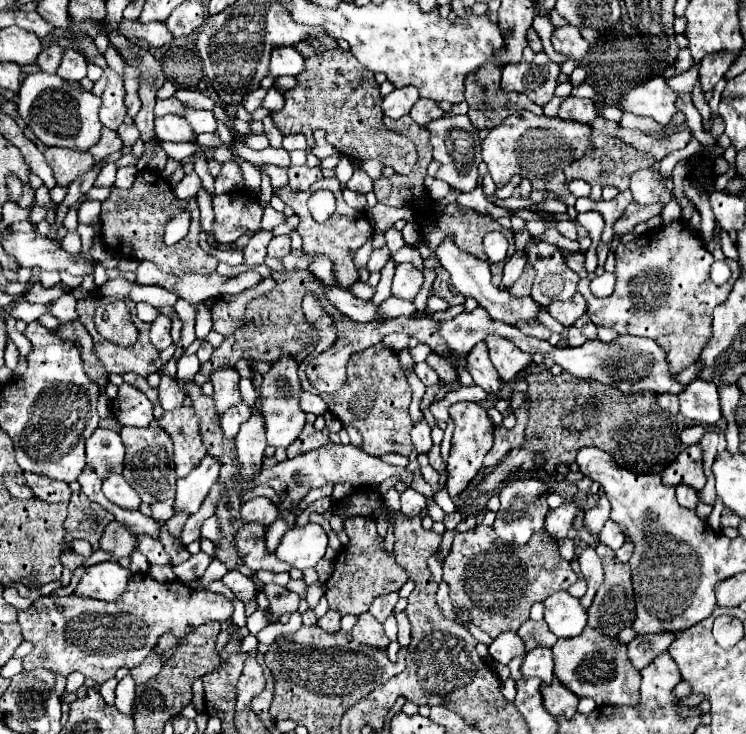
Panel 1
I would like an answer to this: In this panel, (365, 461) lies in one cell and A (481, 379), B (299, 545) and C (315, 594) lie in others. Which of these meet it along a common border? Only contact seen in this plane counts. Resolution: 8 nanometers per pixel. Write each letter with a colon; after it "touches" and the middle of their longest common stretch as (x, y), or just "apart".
A: apart
B: apart
C: apart

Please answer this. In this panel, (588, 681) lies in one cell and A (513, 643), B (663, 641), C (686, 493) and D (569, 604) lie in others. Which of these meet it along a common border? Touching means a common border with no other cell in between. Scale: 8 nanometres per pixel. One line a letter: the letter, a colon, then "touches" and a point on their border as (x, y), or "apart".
A: apart
B: touches (631, 660)
C: apart
D: touches (575, 636)

